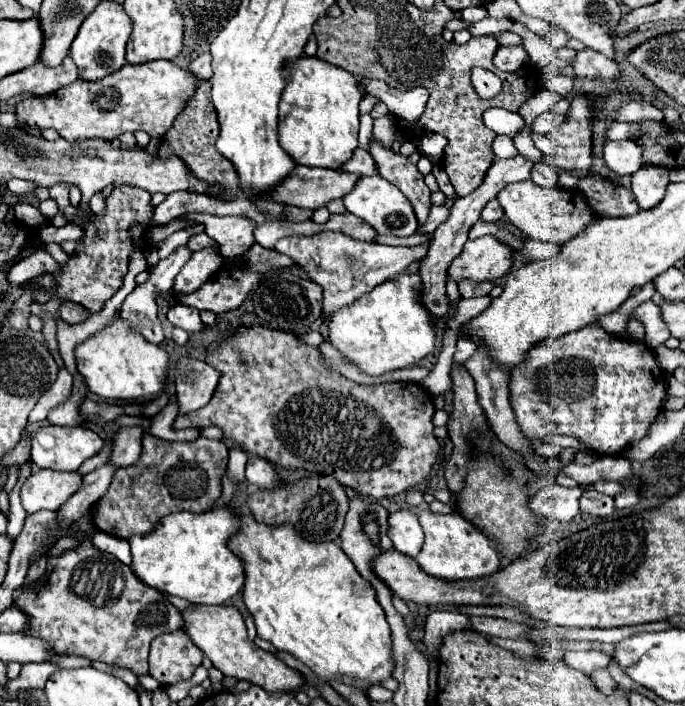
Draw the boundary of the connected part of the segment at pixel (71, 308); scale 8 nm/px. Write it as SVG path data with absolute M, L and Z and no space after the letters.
M62 300L60 310L58 310L58 318L64 320L66 324L78 324L84 318L88 318L88 314L86 314L86 310L82 306L78 306L78 304L70 302L70 300Z

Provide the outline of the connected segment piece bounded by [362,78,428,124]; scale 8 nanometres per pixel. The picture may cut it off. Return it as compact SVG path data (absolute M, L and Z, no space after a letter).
M362 78L362 82L364 82L366 92L378 96L396 118L400 118L408 124L418 124L420 122L426 100L428 100L428 90L426 88L418 86L418 88L402 92L402 90L396 90L396 88L388 86L386 82L380 82L380 80Z

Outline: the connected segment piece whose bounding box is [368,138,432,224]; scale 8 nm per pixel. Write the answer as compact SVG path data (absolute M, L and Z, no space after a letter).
M370 138L368 152L378 164L378 172L382 178L390 180L398 186L406 198L412 202L416 218L420 224L426 222L430 212L430 190L424 184L424 176L418 172L416 164L412 164L406 156L396 154L392 148L386 148L382 142Z

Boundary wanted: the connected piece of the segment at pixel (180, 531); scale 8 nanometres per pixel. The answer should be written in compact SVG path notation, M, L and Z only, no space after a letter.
M230 508L164 516L152 532L128 540L132 554L130 568L140 582L168 596L180 596L192 604L222 604L238 594L244 584L242 562L228 550L228 540L234 532L238 532L238 520Z

